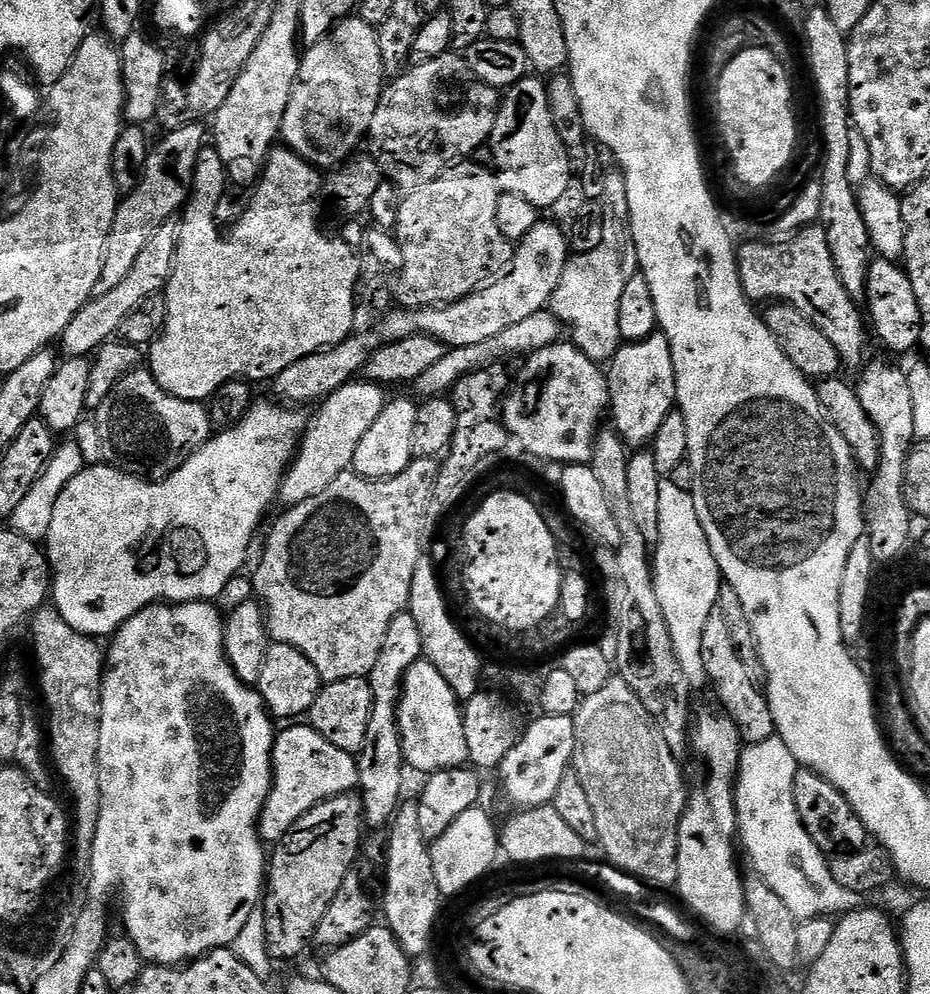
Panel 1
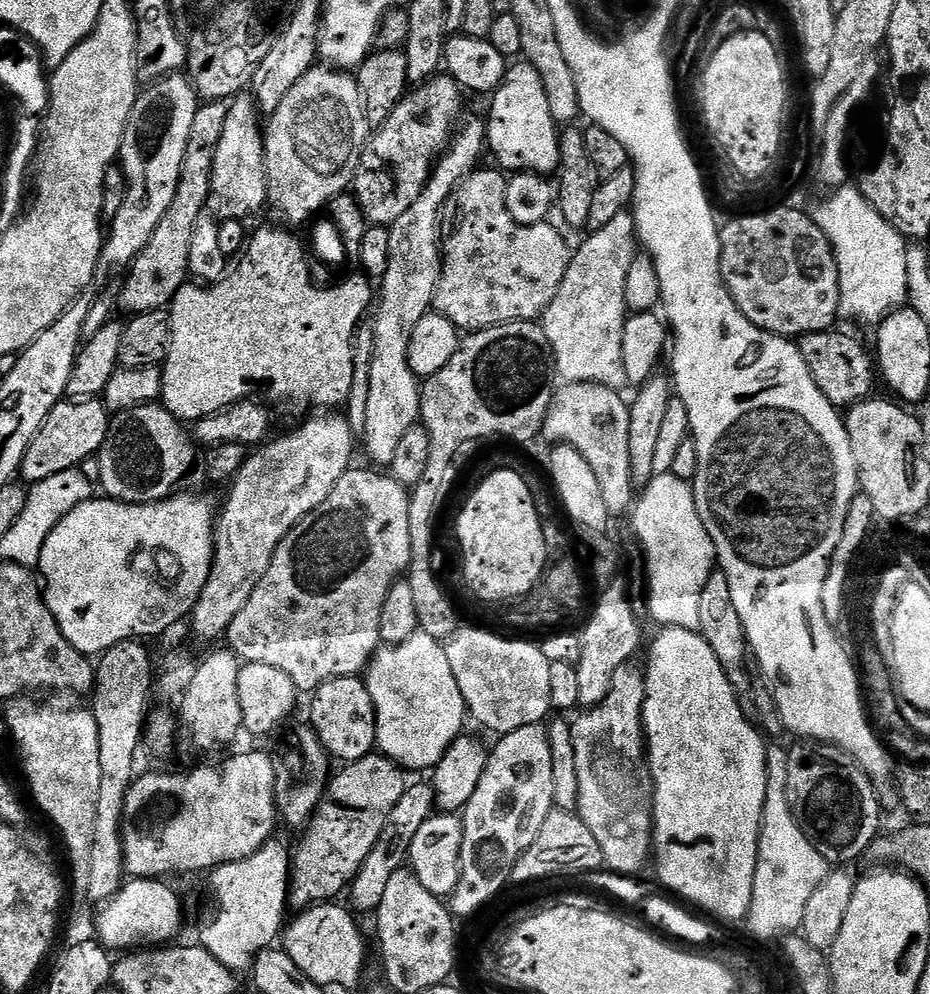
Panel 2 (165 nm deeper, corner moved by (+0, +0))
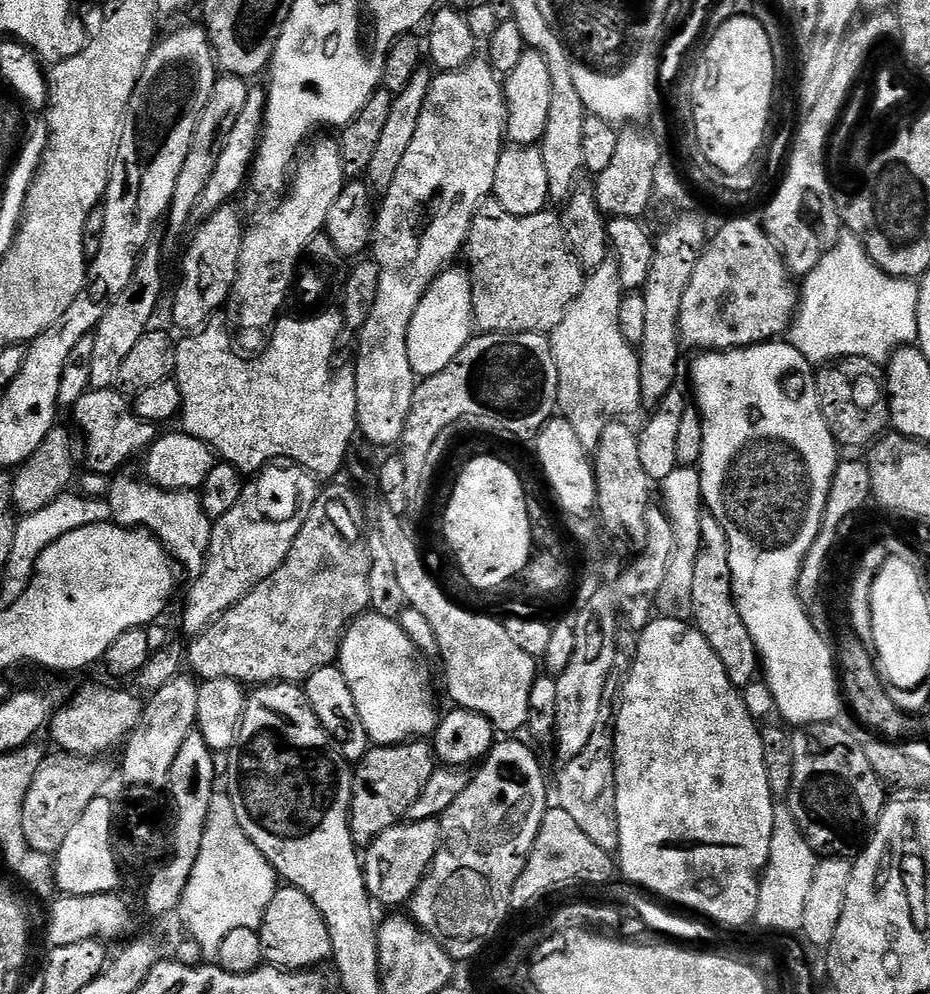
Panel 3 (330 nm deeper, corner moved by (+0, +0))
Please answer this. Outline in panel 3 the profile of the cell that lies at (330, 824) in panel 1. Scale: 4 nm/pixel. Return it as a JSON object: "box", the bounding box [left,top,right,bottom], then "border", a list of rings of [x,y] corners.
{"box":[352,738,438,846],"border":[[[417,738],[406,744],[381,744],[369,747],[368,752],[358,761],[352,777],[352,837],[358,846],[367,846],[372,841],[401,823],[407,817],[410,806],[414,806],[422,794],[430,776],[436,772],[438,761],[434,749],[427,739]]]}

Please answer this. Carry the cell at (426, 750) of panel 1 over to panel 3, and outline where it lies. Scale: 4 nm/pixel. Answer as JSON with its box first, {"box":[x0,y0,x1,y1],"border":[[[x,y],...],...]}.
{"box":[338,611,441,745],"border":[[[369,611],[348,625],[340,642],[338,667],[342,670],[342,674],[346,674],[346,686],[350,686],[350,694],[354,694],[354,703],[358,705],[358,715],[362,717],[362,726],[366,726],[366,734],[373,745],[406,744],[410,740],[428,738],[435,733],[436,726],[440,723],[441,713],[436,712],[436,692],[432,689],[432,676],[428,673],[428,668],[424,663],[426,663],[425,657],[416,649],[414,642],[406,638],[406,630],[402,630],[399,619],[382,618],[378,613]]]}

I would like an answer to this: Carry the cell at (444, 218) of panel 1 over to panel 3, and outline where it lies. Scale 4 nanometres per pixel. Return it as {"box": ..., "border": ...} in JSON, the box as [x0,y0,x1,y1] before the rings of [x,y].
{"box":[467,198,586,334],"border":[[[494,198],[480,205],[468,231],[467,271],[472,277],[472,318],[477,333],[539,332],[550,334],[562,322],[570,302],[578,298],[586,279],[585,269],[568,249],[560,217],[552,210],[529,216],[515,216],[506,211]]]}

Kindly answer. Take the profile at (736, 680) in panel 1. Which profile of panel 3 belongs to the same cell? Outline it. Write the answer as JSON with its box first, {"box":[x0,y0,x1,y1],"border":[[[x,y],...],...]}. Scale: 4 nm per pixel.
{"box":[690,514,762,689],"border":[[[704,514],[700,518],[701,534],[700,549],[698,558],[694,562],[694,586],[692,587],[692,598],[690,601],[690,620],[695,624],[697,630],[710,642],[710,650],[718,654],[718,659],[722,666],[726,666],[726,674],[730,678],[732,685],[738,689],[747,689],[746,686],[751,682],[762,668],[762,661],[754,638],[750,630],[746,630],[746,622],[742,622],[742,614],[736,605],[736,595],[732,589],[732,571],[730,570],[730,546],[726,538],[726,530],[718,522],[718,518]]]}

